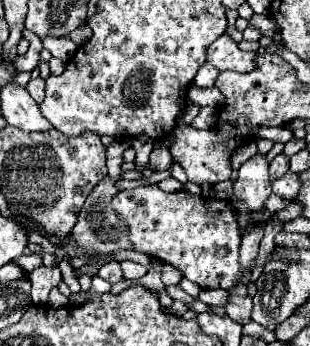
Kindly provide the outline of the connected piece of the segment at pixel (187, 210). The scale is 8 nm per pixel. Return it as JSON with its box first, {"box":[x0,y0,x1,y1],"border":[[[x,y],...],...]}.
{"box":[111,185,241,289],"border":[[[141,185],[119,191],[111,205],[119,211],[119,219],[127,223],[131,245],[137,251],[177,267],[183,277],[201,289],[231,289],[237,285],[241,231],[235,211],[227,201],[215,197],[203,199],[185,191],[165,193],[157,185]]]}

